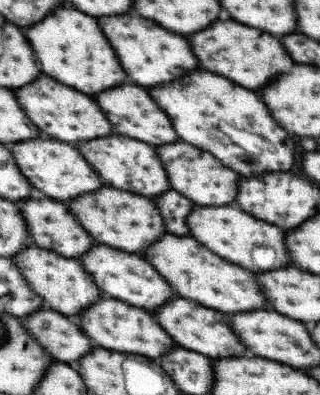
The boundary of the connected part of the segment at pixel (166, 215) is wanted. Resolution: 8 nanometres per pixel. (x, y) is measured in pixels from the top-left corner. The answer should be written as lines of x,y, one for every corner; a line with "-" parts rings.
168,190
166,194
160,194
154,198
154,206
158,206
158,212
162,216
162,222
164,222
164,228
168,234
176,234
176,236
186,234
184,218
186,218
188,210
192,208
190,200
176,194
174,190

